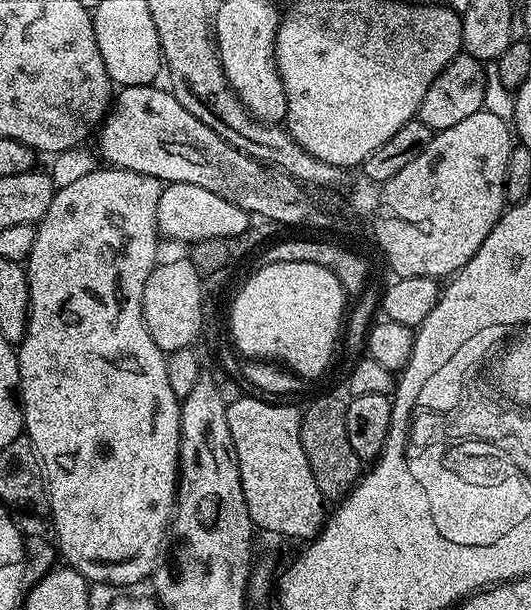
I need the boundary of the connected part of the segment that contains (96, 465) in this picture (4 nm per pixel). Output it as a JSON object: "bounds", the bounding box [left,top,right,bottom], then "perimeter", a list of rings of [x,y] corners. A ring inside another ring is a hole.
{"bounds":[16,166,181,586],"perimeter":[[[112,166],[102,167],[75,177],[62,188],[60,185],[53,193],[53,201],[47,214],[36,225],[35,246],[31,246],[31,254],[24,265],[25,277],[29,283],[29,321],[25,337],[16,349],[17,383],[23,428],[31,438],[33,449],[41,458],[49,490],[49,512],[55,544],[64,563],[85,576],[89,582],[123,586],[137,584],[140,580],[148,581],[152,577],[171,528],[181,463],[181,400],[175,390],[171,390],[171,382],[167,382],[166,353],[155,346],[143,318],[143,286],[147,286],[151,270],[159,263],[157,211],[163,184],[147,174]]]}

